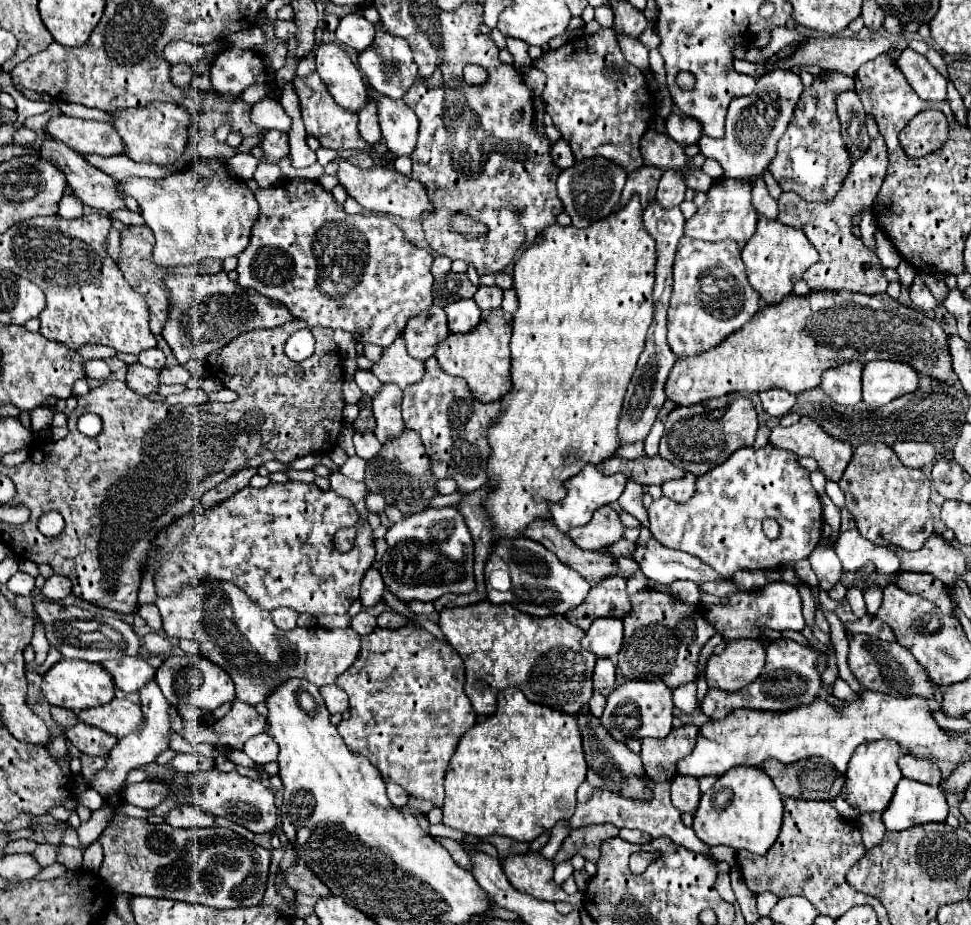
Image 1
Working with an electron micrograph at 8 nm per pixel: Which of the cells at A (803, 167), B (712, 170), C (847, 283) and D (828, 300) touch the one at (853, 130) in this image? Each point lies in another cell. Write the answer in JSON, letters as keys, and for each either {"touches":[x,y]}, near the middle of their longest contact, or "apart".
{"A":{"touches":[840,123]},"B":"apart","C":{"touches":[863,154]},"D":"apart"}

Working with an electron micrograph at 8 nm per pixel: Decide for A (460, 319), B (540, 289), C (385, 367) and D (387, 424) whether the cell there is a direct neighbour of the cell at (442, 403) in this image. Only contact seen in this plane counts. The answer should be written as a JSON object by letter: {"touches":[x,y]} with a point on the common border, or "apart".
{"A":"apart","B":{"touches":[490,443]},"C":{"touches":[420,379]},"D":{"touches":[401,410]}}

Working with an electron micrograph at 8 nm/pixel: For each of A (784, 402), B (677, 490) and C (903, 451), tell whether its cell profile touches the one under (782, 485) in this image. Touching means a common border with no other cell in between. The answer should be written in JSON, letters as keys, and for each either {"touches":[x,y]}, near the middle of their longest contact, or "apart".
{"A":"apart","B":{"touches":[682,502]},"C":"apart"}

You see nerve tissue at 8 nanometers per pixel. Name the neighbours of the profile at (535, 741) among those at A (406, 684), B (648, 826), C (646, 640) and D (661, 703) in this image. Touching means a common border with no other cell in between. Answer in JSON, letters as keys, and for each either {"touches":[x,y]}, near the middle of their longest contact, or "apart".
{"A":{"touches":[450,759]},"B":{"touches":[574,811]},"C":"apart","D":"apart"}

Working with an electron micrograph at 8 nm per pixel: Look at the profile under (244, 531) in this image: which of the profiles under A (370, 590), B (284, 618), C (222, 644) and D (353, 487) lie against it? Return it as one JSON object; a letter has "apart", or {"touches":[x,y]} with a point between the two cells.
{"A":{"touches":[362,579]},"B":{"touches":[286,607]},"C":{"touches":[219,579]},"D":{"touches":[349,501]}}

